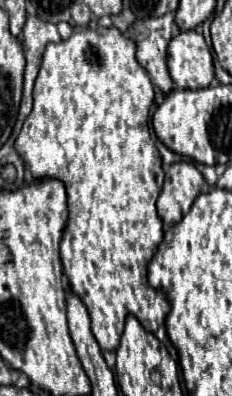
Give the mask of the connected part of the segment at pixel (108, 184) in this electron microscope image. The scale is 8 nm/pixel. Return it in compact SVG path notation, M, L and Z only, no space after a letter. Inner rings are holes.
M92 25L88 29L80 29L76 31L70 39L60 41L60 43L50 43L44 51L44 59L42 59L42 67L38 73L38 79L34 83L34 109L30 113L30 117L24 121L24 127L18 135L18 155L24 159L28 171L32 173L34 179L60 179L66 185L66 195L68 195L68 227L66 233L62 237L60 243L60 255L62 255L62 265L64 265L64 275L68 277L68 285L72 289L74 295L78 295L82 299L82 303L88 309L88 315L92 319L92 333L100 345L102 351L116 351L120 345L120 337L124 331L124 323L128 315L134 315L142 327L150 333L156 333L158 327L164 325L166 315L170 313L170 301L168 297L154 289L148 283L146 277L146 265L150 261L150 257L154 255L154 249L158 247L158 243L162 241L162 219L158 217L156 211L156 199L162 191L162 183L164 183L164 171L162 171L162 159L158 155L158 149L154 145L154 141L150 139L150 129L148 129L148 115L150 115L150 105L154 101L154 89L152 89L152 81L148 77L148 73L142 69L142 65L136 61L136 47L134 43L124 37L116 27L104 29L100 25Z

